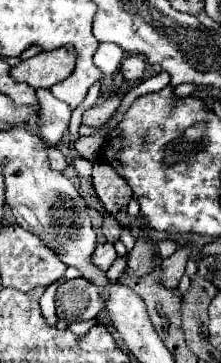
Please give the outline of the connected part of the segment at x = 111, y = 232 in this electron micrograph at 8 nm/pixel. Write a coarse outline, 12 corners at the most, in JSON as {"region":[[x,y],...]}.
{"region":[[112,216],[104,218],[102,232],[107,242],[120,238],[122,226]]}

